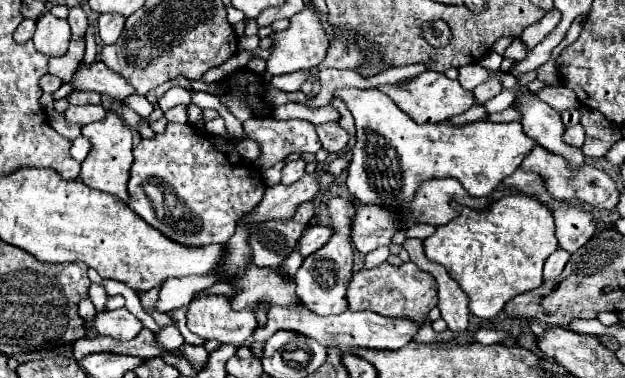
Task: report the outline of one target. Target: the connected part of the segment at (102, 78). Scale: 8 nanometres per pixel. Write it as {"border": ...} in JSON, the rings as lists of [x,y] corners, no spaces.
{"border":[[[82,61],[78,71],[74,71],[70,79],[72,89],[84,89],[84,91],[96,91],[102,95],[110,95],[114,99],[124,99],[134,93],[134,89],[126,83],[124,77],[110,71],[102,61],[86,63]]]}

